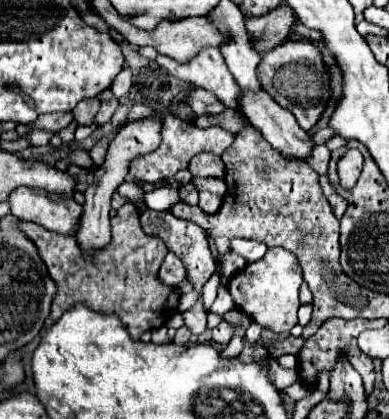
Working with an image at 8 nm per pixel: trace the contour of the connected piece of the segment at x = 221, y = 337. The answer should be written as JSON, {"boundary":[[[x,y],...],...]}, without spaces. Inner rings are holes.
{"boundary":[[[223,319],[221,323],[212,330],[212,336],[212,341],[214,341],[214,343],[226,345],[226,343],[232,339],[233,326]]]}

